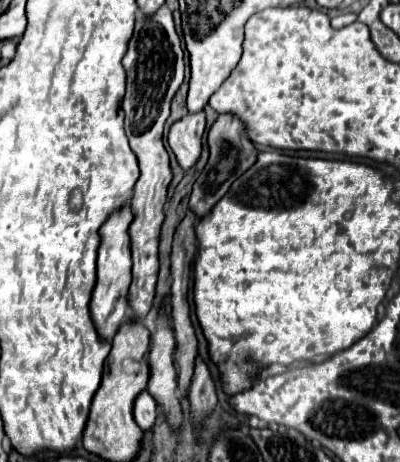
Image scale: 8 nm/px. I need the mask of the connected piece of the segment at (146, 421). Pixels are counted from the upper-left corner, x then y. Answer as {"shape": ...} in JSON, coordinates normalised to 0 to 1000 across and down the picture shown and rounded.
{"shape":[[[360,844],[335,870],[335,909],[360,935],[375,935],[390,918],[390,900],[395,900],[395,879],[385,861]]]}

